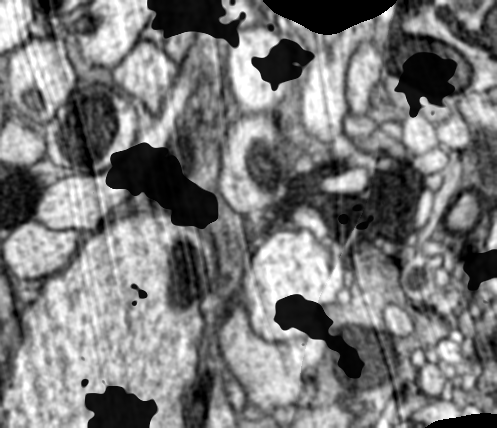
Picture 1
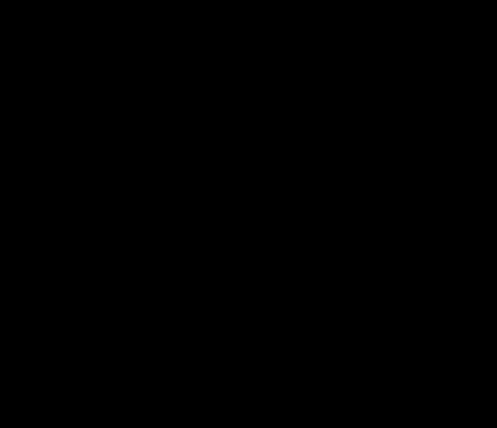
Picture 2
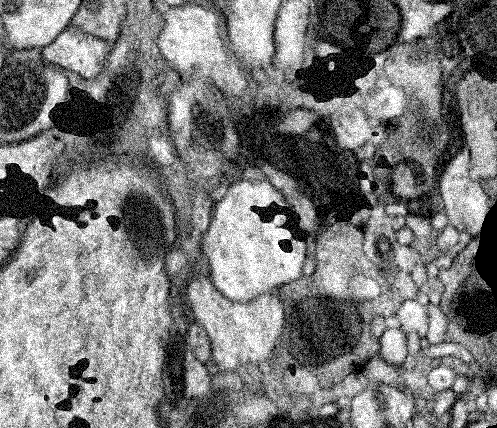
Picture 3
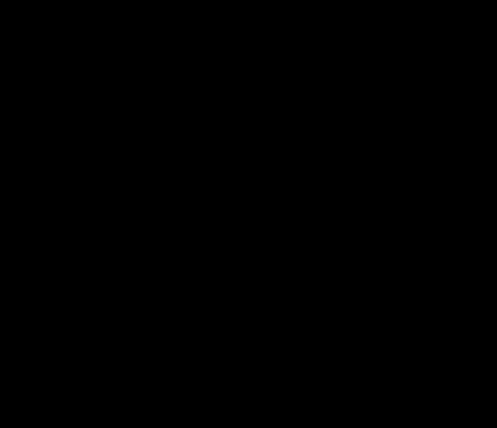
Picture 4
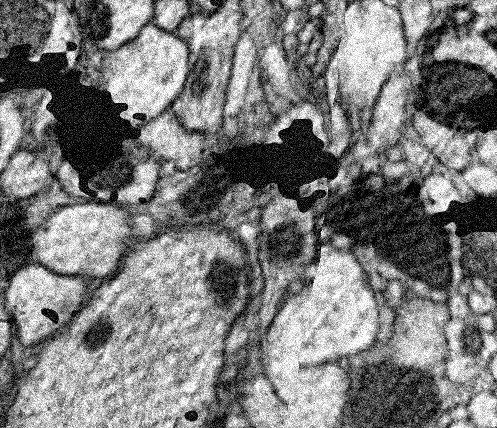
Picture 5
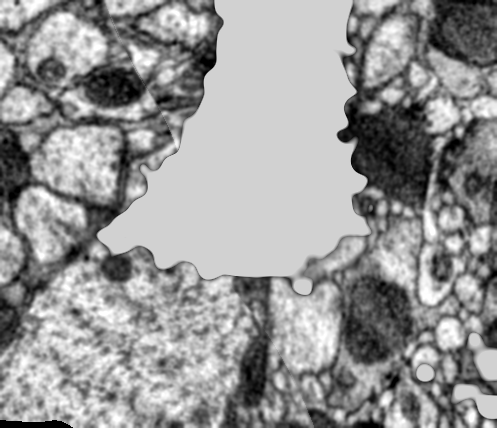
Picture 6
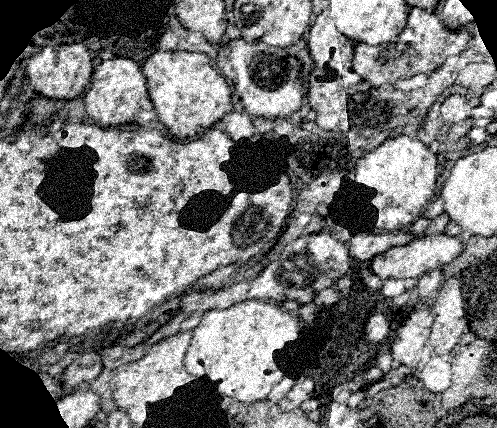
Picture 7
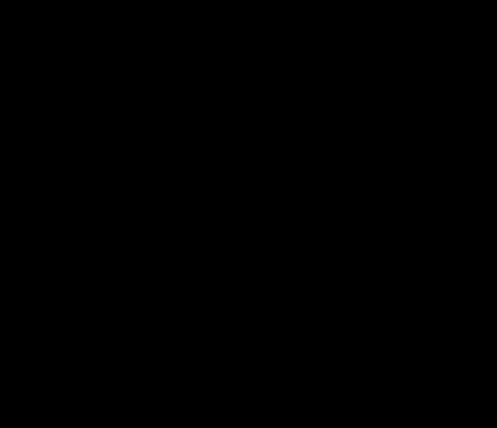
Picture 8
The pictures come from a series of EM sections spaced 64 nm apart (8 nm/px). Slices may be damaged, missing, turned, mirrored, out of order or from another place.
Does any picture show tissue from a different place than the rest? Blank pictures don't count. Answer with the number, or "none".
none

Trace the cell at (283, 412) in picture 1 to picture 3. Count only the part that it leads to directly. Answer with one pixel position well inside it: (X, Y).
(250, 374)

